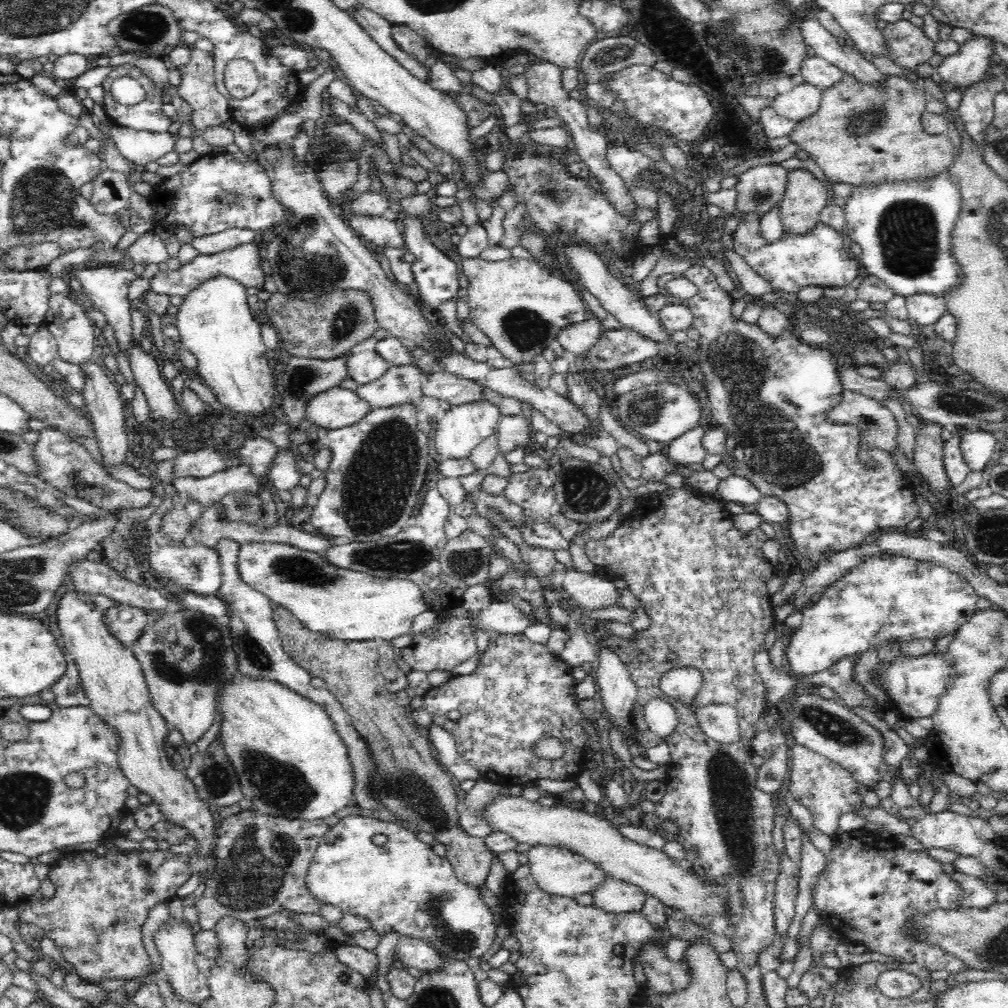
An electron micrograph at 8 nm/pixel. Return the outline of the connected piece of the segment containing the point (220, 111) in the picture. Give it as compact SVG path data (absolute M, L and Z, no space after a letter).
M191 46L190 60L180 67L181 82L177 87L177 94L192 106L192 128L197 133L208 126L218 126L222 122L230 119L230 106L228 99L224 97L216 88L214 76L213 51L200 50Z

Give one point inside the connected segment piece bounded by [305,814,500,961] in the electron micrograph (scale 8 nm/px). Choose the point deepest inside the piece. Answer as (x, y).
(403, 887)

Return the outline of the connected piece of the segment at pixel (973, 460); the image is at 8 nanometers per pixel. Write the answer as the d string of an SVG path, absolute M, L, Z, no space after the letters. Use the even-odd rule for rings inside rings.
M963 427L960 430L961 449L964 461L970 471L983 471L994 454L996 438L977 427Z

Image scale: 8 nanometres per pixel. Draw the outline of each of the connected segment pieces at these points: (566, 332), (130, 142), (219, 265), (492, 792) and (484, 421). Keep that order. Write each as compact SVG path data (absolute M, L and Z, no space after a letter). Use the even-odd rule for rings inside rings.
M590 315L584 322L564 326L558 332L557 339L571 358L578 356L584 360L584 354L588 354L590 348L598 342L603 330L600 320Z
M111 123L110 137L120 155L134 167L144 169L150 162L157 162L164 154L175 150L179 135L176 133L153 133L147 130L132 130Z
M260 242L244 244L229 248L228 250L218 251L211 255L198 254L192 261L181 264L176 270L158 271L150 278L150 290L160 295L186 297L202 284L202 282L212 277L230 277L238 281L246 289L251 287L263 288L264 271L260 267L260 262L264 258L263 245Z
M481 777L472 790L462 795L458 823L464 829L464 833L484 839L494 832L490 823L482 817L480 810L490 802L494 802L494 798L499 796L498 793L502 788L503 786L495 781Z
M487 399L469 402L460 406L451 405L450 409L441 412L436 426L436 450L442 459L461 459L470 451L491 436L501 418L500 408Z

